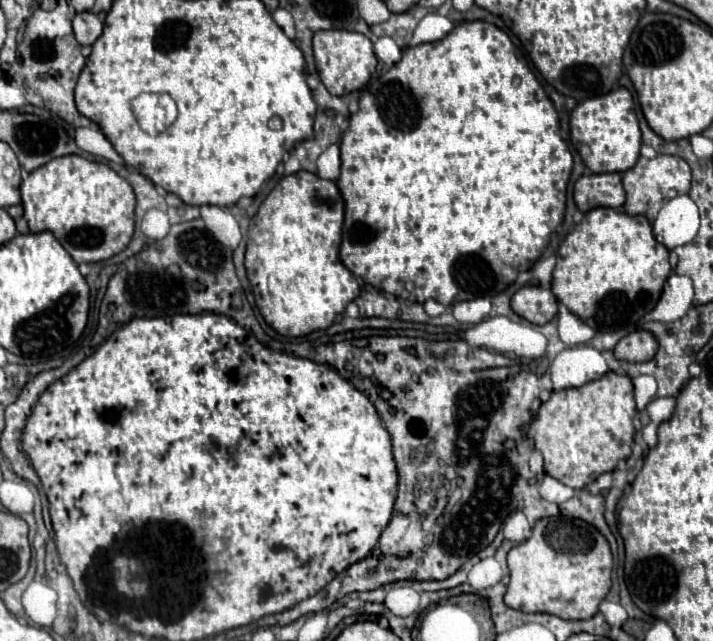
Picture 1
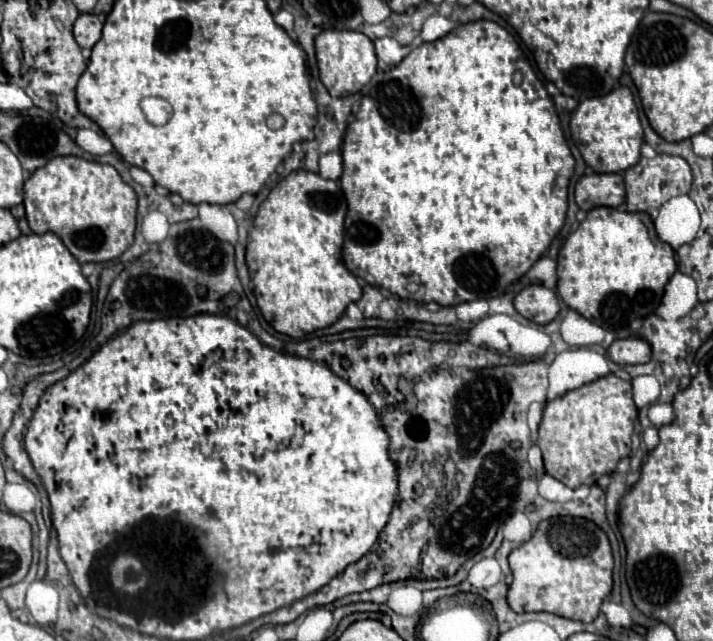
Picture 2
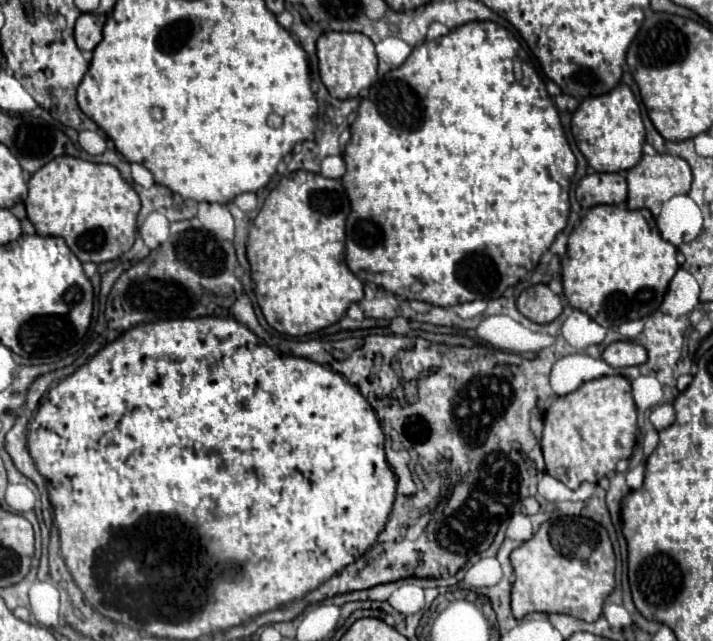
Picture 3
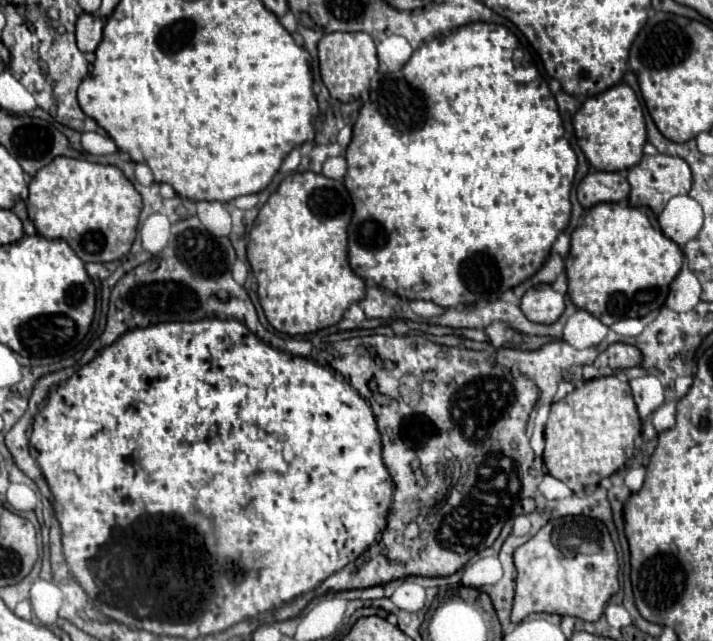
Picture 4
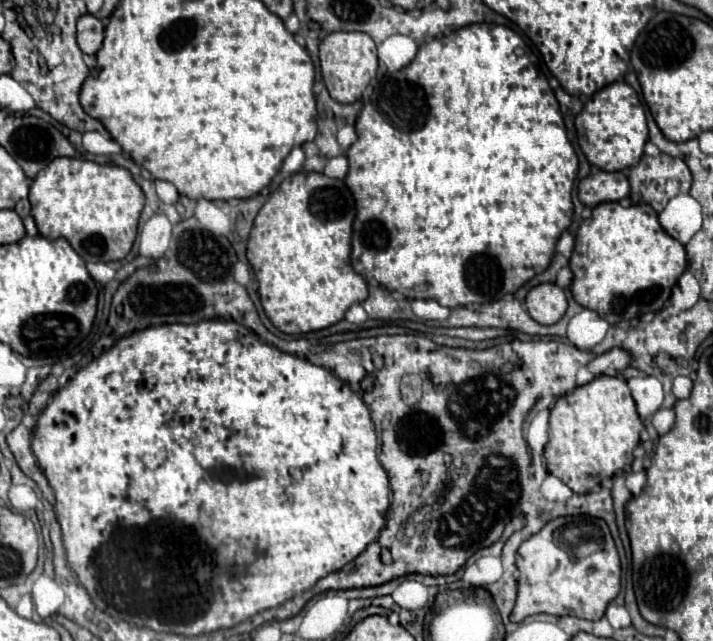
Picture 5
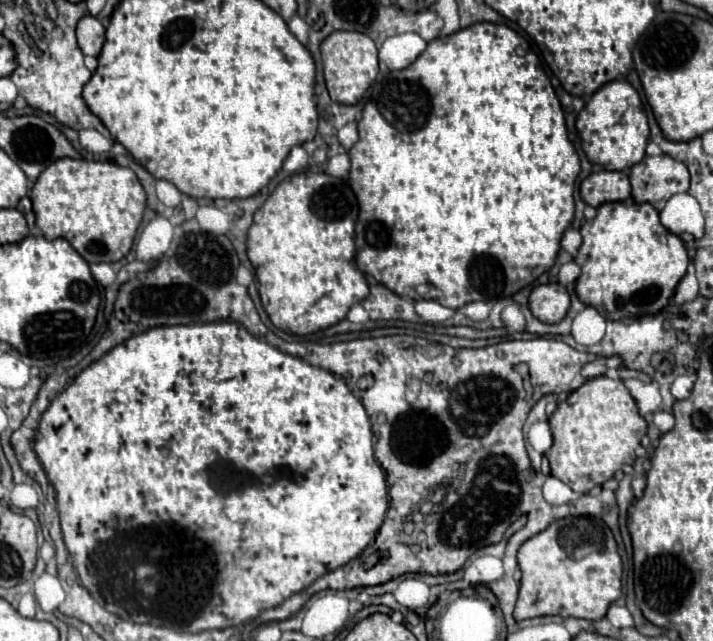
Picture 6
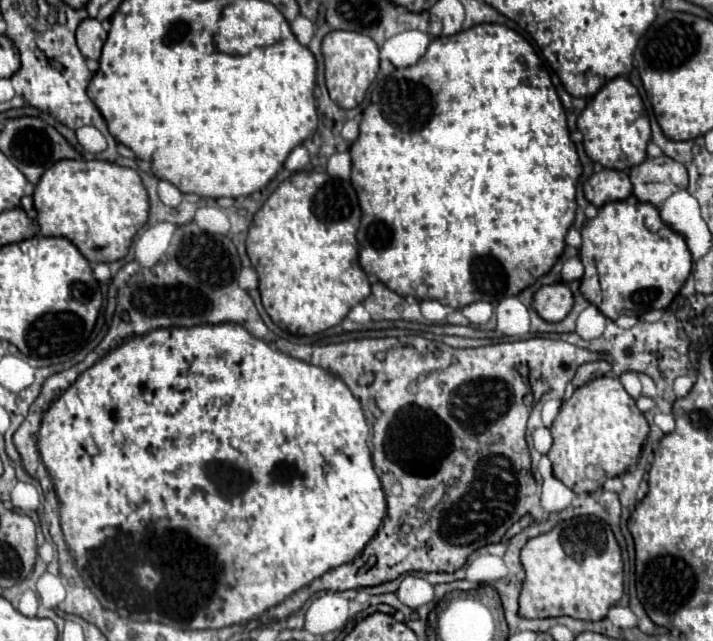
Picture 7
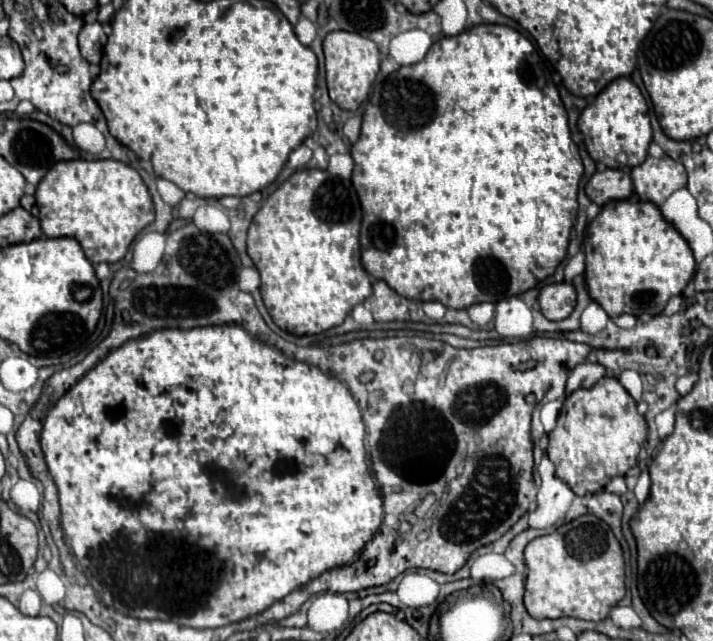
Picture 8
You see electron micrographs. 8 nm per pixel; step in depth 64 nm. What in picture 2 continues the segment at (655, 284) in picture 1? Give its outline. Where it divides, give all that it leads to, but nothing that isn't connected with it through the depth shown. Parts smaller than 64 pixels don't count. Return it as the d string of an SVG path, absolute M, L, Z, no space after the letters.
M600 206L592 208L586 214L586 220L580 222L576 232L568 236L568 240L560 248L556 272L558 272L558 296L568 308L580 312L584 318L592 320L604 330L618 330L626 328L632 322L632 304L634 304L634 320L646 318L656 310L666 282L676 272L676 262L674 262L674 250L662 240L658 240L652 218L648 214L644 212L632 214Z

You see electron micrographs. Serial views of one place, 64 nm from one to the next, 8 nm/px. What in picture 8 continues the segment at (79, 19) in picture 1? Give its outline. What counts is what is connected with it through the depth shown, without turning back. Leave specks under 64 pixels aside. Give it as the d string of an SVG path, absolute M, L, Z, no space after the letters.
M90 22L84 24L80 34L78 34L78 42L80 42L80 52L82 56L92 62L92 64L100 64L102 58L102 48L106 44L106 34L100 26L100 22Z

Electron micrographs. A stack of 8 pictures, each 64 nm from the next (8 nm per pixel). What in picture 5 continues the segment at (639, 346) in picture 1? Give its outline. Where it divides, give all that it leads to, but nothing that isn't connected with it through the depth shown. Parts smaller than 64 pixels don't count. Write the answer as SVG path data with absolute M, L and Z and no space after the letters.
M612 348L600 356L596 356L590 364L588 364L588 370L594 372L594 374L602 374L604 370L608 368L614 368L618 372L622 372L624 368L628 368L632 362L632 356L628 350L624 348Z

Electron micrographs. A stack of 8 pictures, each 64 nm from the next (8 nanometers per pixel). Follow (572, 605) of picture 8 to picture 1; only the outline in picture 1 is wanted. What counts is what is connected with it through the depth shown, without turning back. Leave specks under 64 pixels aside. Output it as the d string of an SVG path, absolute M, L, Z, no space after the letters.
M576 518L538 520L532 536L508 552L508 568L510 582L504 602L510 608L554 614L564 620L592 618L612 586L612 554L606 538Z

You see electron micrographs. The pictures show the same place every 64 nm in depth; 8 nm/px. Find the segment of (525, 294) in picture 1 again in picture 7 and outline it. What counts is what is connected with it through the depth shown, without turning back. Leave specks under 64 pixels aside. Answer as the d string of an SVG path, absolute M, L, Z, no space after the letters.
M558 282L558 284L550 284L550 286L542 286L534 292L534 310L538 312L540 318L544 318L546 322L560 322L566 318L566 314L570 312L574 304L572 292L566 284Z

